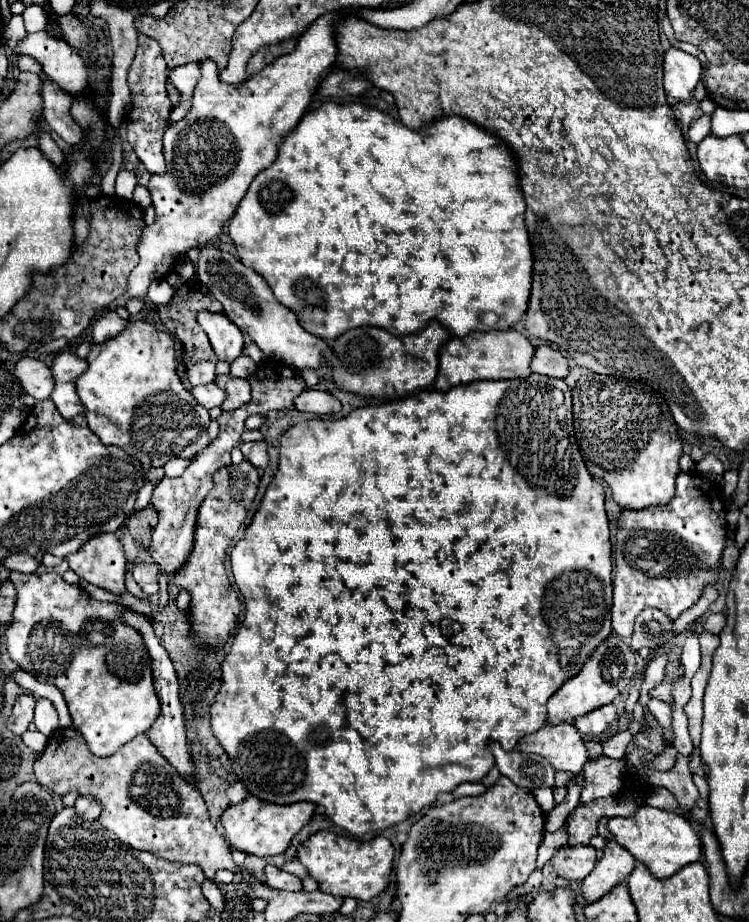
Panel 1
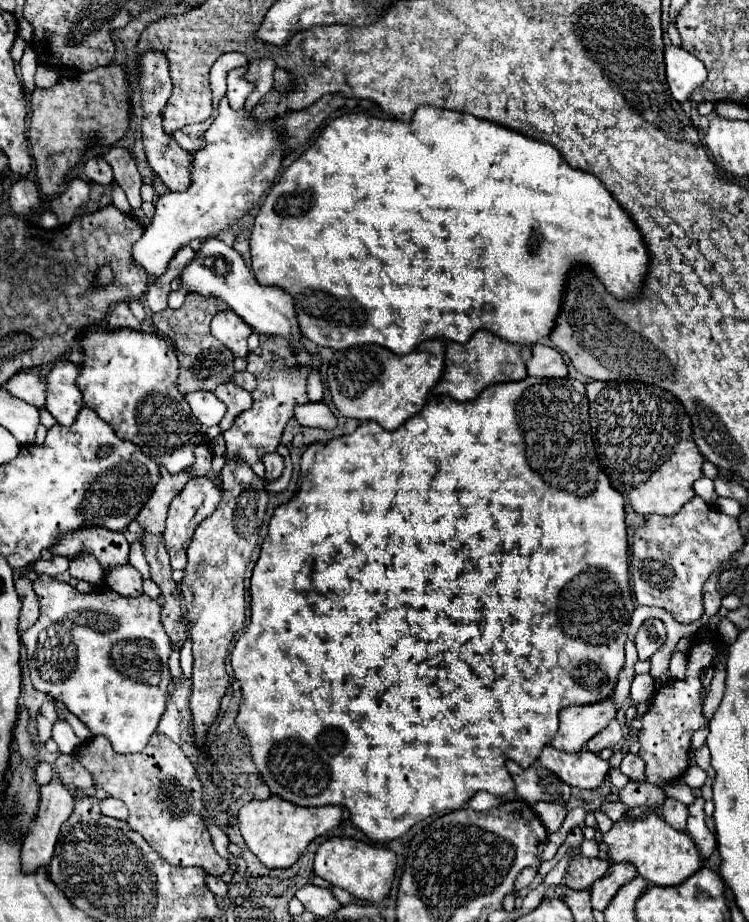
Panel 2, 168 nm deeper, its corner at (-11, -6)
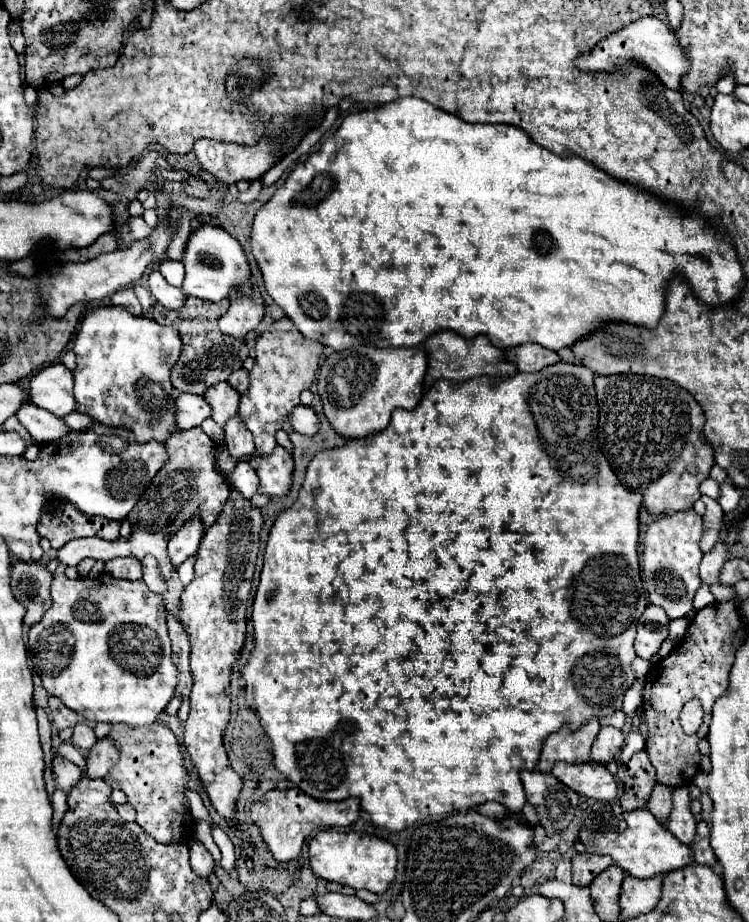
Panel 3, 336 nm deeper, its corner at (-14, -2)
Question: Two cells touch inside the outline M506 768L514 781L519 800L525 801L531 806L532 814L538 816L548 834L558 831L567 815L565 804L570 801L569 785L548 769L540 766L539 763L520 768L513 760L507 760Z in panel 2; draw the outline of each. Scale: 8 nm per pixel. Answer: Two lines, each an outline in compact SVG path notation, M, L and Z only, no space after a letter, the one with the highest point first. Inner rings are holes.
M507 760L506 768L514 781L519 800L529 806L537 802L565 806L570 801L569 785L539 763L520 768L513 760Z
M537 802L531 806L531 811L532 814L538 816L548 834L558 831L567 815L565 806L546 802Z

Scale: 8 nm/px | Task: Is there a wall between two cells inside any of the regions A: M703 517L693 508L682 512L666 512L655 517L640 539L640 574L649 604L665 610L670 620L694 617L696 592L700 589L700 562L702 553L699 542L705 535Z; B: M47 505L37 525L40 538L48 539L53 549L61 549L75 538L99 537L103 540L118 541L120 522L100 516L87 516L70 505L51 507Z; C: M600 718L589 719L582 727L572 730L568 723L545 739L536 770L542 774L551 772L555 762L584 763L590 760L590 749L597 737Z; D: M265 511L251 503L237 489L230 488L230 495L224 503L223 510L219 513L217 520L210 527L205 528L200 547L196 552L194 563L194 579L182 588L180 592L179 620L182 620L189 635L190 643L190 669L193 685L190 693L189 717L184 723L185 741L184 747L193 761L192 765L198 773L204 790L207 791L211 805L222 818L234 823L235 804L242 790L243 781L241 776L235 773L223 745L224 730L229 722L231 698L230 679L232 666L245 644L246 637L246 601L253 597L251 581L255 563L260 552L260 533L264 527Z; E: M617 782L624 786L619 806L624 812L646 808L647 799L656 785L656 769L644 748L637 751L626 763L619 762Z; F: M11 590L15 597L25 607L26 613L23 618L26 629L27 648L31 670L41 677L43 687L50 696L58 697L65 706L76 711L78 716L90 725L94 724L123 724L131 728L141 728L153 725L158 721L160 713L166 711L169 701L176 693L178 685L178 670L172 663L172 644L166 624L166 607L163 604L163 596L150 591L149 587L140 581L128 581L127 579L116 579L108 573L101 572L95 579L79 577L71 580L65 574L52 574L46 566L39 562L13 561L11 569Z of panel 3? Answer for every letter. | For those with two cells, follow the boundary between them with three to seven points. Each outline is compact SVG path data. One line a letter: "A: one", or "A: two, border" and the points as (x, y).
A: one
B: one
C: one
D: one
E: one
F: two, border (54, 575), (49, 587), (50, 605), (42, 617), (26, 629)

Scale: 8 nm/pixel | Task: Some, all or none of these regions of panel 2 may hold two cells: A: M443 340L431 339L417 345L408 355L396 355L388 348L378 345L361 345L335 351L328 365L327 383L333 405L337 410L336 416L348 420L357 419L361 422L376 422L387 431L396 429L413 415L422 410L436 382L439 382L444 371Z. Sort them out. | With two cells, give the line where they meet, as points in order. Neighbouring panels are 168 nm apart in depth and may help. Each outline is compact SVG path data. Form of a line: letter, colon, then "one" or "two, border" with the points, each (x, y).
A: one

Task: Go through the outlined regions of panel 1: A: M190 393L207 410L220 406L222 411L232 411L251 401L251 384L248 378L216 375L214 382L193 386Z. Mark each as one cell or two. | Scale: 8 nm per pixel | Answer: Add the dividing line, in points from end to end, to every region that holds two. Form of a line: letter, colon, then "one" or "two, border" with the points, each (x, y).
A: two, border (214, 383), (226, 393), (220, 405)

